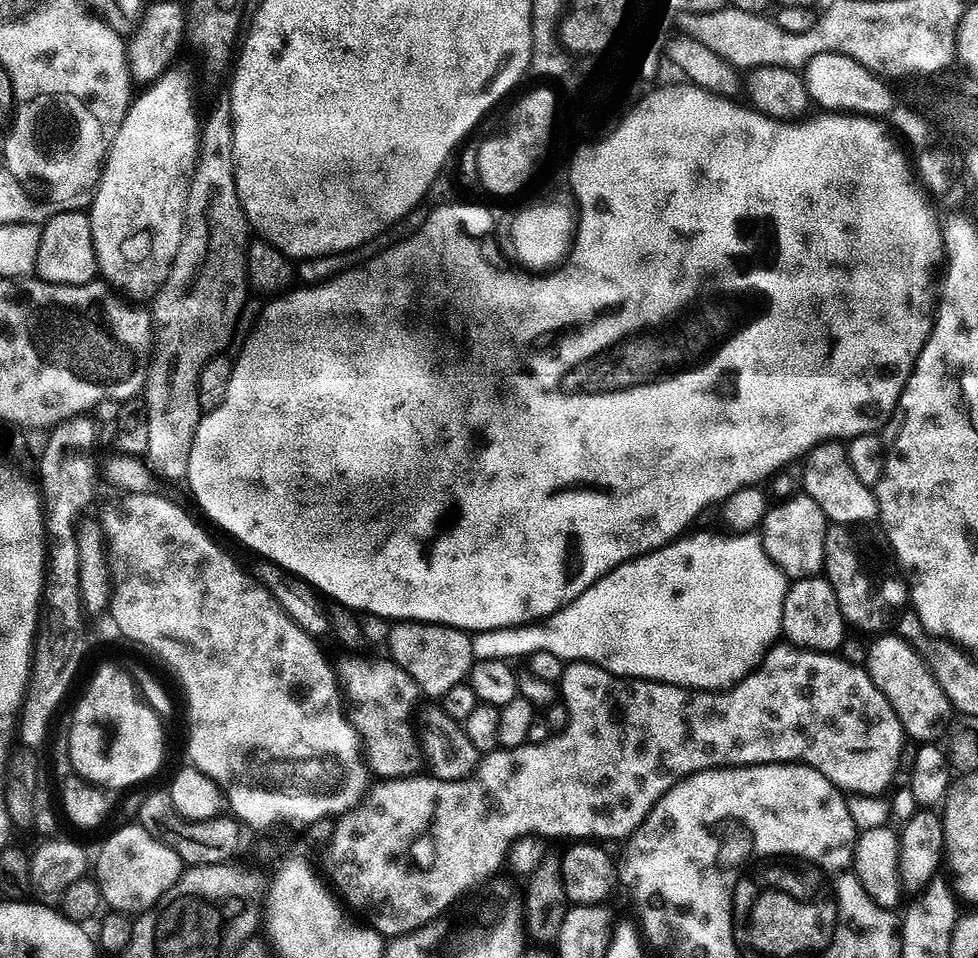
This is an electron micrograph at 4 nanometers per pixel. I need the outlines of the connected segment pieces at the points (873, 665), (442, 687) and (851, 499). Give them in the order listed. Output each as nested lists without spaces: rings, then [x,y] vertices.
[[[880,634],[873,640],[876,641],[867,645],[868,676],[874,686],[886,694],[886,702],[890,702],[894,714],[898,714],[898,722],[902,722],[905,737],[920,744],[939,741],[939,736],[943,737],[949,731],[954,717],[952,703],[946,694],[942,694],[942,686],[934,682],[934,674],[930,674],[926,662],[922,662],[920,655],[903,638],[895,634]]]
[[[397,620],[389,627],[388,642],[386,645],[387,655],[392,663],[397,664],[414,682],[419,686],[421,693],[425,697],[439,698],[446,694],[446,690],[451,690],[453,686],[465,683],[468,673],[471,672],[474,663],[472,654],[472,636],[463,632],[460,628],[446,626],[445,624],[431,624],[425,620]]]
[[[828,440],[813,448],[802,460],[804,473],[803,495],[814,498],[818,506],[822,506],[822,514],[833,524],[864,524],[867,520],[875,521],[878,513],[876,510],[876,493],[871,488],[862,486],[862,481],[854,475],[850,467],[847,447],[839,440]]]

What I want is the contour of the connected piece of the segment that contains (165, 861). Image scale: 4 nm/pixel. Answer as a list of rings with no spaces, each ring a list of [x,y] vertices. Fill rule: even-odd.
[[[128,822],[125,828],[112,832],[104,840],[100,853],[94,856],[94,879],[100,887],[101,898],[113,912],[139,914],[153,908],[178,882],[186,865],[166,842],[158,842],[138,822]]]

